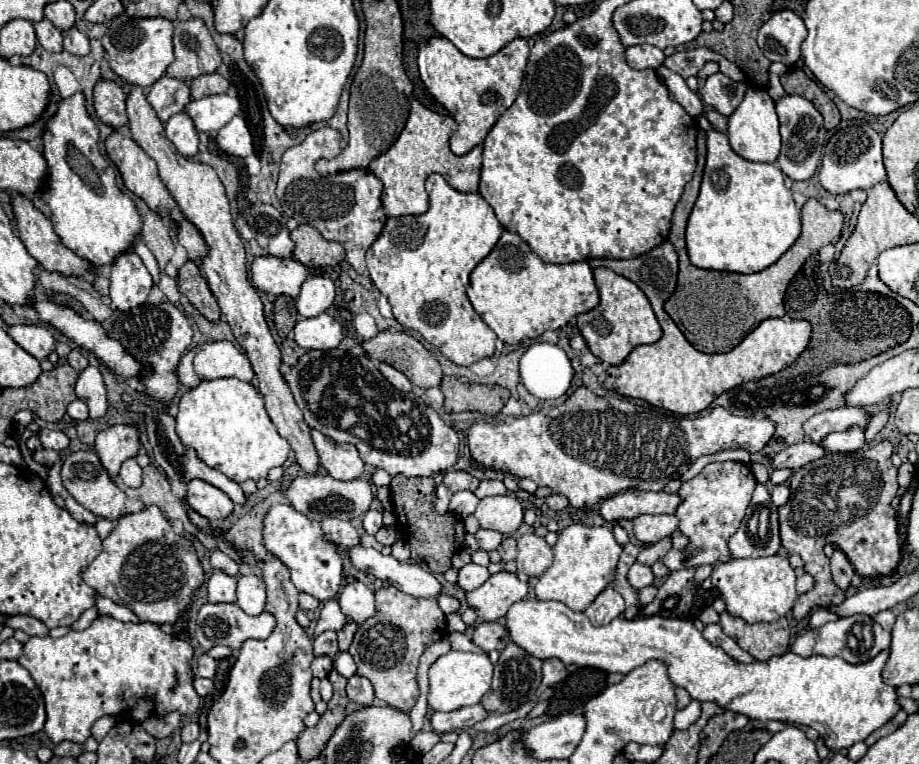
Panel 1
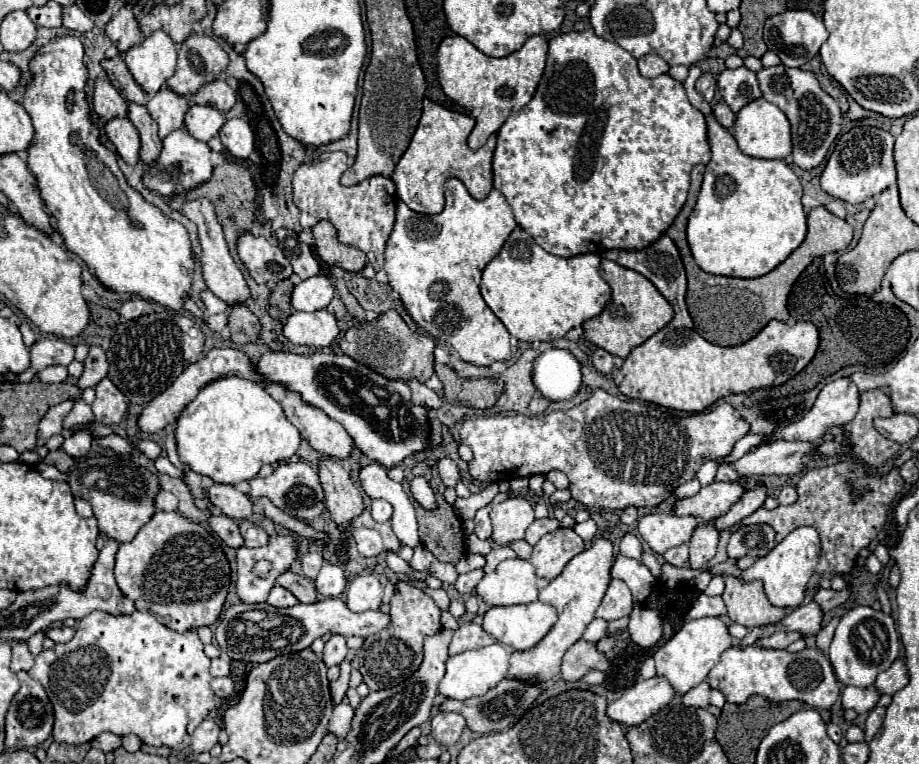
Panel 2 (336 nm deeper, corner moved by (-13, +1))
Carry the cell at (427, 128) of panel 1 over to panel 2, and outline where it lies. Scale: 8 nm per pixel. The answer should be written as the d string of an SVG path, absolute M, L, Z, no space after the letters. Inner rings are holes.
M424 98L424 112L420 124L412 136L412 142L400 162L394 168L392 180L400 200L414 212L438 214L445 205L445 184L448 178L456 176L462 180L466 190L476 200L484 200L493 188L492 160L496 148L496 136L490 136L486 146L480 150L470 150L466 144L468 134L474 128L474 118L462 112L452 112L436 102Z

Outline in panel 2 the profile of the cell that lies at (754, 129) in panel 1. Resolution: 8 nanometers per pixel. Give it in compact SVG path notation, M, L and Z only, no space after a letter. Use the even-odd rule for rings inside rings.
M758 98L756 102L750 102L748 106L744 106L744 110L740 110L736 114L732 134L734 134L740 150L748 156L754 156L754 158L766 158L766 160L780 158L780 160L784 160L792 152L790 122L788 122L786 114L776 104L772 104L764 98Z

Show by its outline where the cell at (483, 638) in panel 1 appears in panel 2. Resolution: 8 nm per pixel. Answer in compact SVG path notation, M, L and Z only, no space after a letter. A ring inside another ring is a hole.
M470 622L470 624L462 624L456 632L454 638L450 642L450 656L460 654L464 650L476 650L488 644L494 644L496 638L492 638L482 626Z

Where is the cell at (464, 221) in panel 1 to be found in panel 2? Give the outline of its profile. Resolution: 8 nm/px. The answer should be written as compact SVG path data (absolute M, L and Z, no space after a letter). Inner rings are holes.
M450 178L446 190L448 202L436 216L412 212L404 202L398 204L396 224L384 252L390 286L400 294L412 320L450 344L464 362L490 366L496 360L510 360L510 332L480 296L478 276L516 228L514 214L498 190L492 190L486 200L476 200L458 178Z

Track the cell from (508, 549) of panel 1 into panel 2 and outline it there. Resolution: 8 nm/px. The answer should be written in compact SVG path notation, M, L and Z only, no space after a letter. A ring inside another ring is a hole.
M542 518L542 520L534 520L534 522L528 526L524 540L526 540L530 546L536 546L536 542L538 542L544 534L548 534L548 532L556 530L558 526L560 526L560 522L558 522L556 518Z

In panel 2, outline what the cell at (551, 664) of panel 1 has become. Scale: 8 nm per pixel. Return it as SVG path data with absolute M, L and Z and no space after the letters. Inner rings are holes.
M578 640L564 654L560 674L564 680L580 680L588 670L604 672L604 670L608 670L608 666L610 666L610 660L606 656L602 656L600 652L596 652L594 644L586 642L586 640Z

